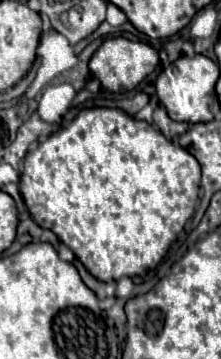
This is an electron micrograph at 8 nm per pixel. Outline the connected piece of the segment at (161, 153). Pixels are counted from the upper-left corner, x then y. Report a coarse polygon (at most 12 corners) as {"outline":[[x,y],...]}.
{"outline":[[120,108],[26,154],[20,192],[102,282],[156,268],[198,160]]}

